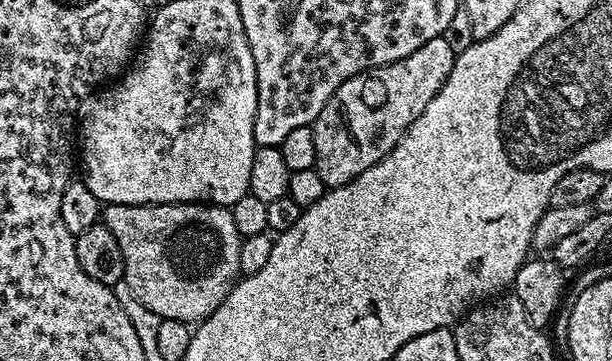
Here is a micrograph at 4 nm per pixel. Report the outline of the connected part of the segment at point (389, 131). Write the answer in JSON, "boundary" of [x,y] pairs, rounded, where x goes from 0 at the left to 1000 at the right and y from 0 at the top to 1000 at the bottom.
{"boundary":[[[727,100],[699,108],[699,119],[673,141],[673,152],[647,175],[583,202],[575,219],[556,230],[546,269],[529,307],[523,307],[510,349],[516,374],[511,468],[534,518],[565,512],[582,496],[582,485],[601,474],[601,463],[621,452],[621,440],[642,418],[693,296],[706,285],[742,183],[745,136],[729,111]]]}

